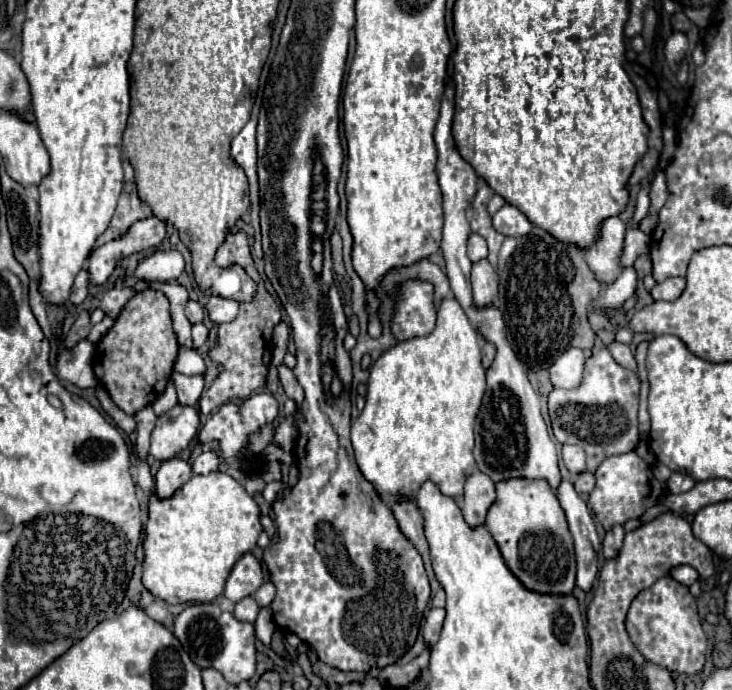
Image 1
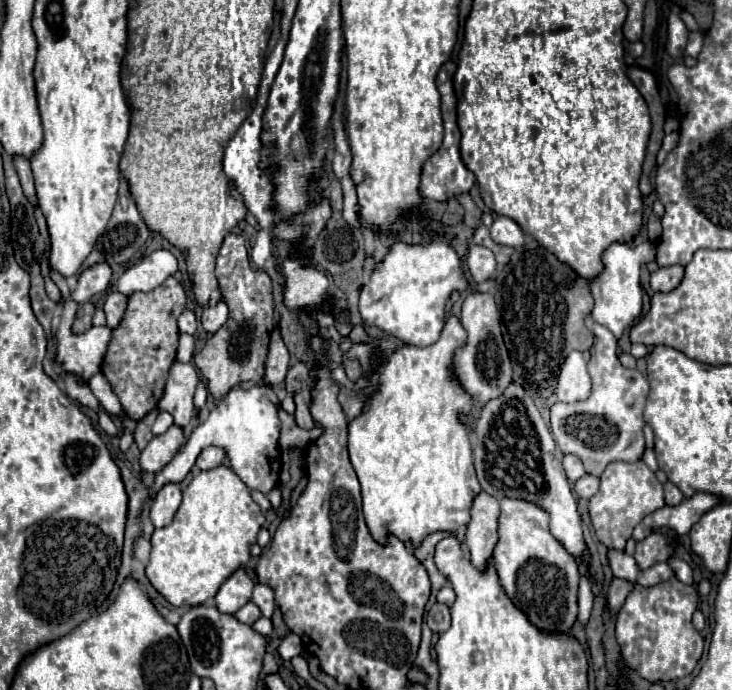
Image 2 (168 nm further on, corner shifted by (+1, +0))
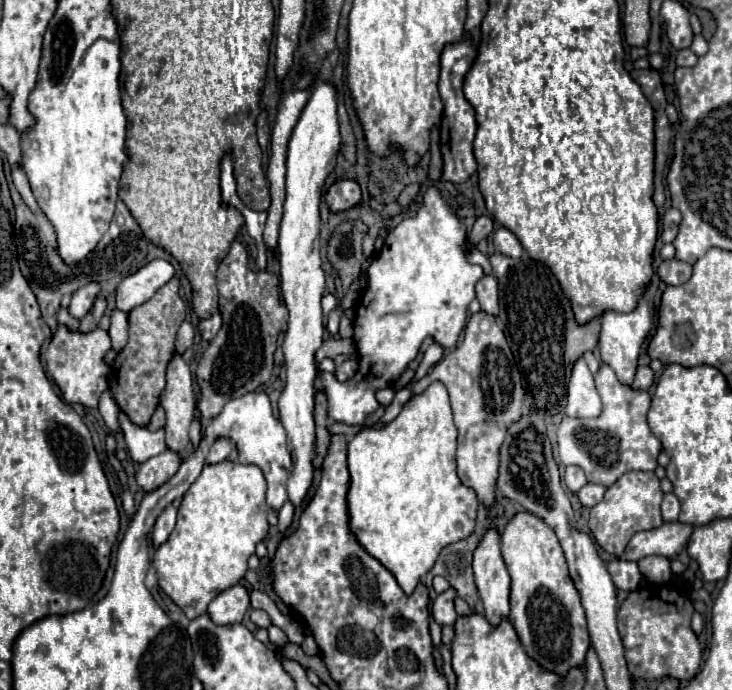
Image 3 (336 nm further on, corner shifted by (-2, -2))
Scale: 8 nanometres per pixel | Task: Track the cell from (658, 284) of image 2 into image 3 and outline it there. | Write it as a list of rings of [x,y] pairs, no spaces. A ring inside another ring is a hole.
[[[670,259],[670,261],[662,261],[658,265],[656,275],[666,283],[666,285],[682,285],[690,279],[692,275],[692,267],[684,261],[678,259]]]

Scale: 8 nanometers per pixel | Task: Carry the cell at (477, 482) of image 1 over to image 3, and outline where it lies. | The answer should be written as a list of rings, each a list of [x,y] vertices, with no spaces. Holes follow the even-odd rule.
[[[490,527],[474,551],[474,581],[484,603],[486,617],[492,625],[510,615],[510,575],[500,551],[500,533]]]

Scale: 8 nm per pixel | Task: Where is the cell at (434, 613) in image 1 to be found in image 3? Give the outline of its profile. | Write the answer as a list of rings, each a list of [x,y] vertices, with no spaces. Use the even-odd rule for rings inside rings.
[[[448,589],[444,593],[440,593],[436,597],[436,601],[432,603],[432,617],[438,625],[454,625],[456,621],[456,611],[454,611],[454,597],[456,597],[456,591]]]

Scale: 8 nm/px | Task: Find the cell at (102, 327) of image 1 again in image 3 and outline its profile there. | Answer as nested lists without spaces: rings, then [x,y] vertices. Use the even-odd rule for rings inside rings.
[[[58,325],[48,351],[46,351],[46,369],[62,391],[62,397],[68,403],[80,403],[84,407],[98,407],[98,397],[108,389],[108,365],[104,361],[106,353],[112,349],[110,335],[104,329],[94,329],[90,333],[70,331],[66,325]]]

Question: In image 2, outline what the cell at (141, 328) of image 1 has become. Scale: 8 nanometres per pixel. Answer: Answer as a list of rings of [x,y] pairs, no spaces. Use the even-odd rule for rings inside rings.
[[[169,277],[149,293],[133,293],[121,325],[113,329],[101,373],[111,383],[127,417],[133,421],[141,421],[151,409],[155,409],[163,395],[167,373],[177,351],[177,317],[183,313],[185,303],[187,297],[181,283],[175,277]]]

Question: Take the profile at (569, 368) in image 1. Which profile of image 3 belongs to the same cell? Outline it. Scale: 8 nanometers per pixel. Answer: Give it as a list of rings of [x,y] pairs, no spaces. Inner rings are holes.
[[[580,357],[574,363],[572,377],[568,383],[568,401],[566,401],[566,415],[570,417],[596,417],[600,415],[600,397],[594,387],[594,377]]]

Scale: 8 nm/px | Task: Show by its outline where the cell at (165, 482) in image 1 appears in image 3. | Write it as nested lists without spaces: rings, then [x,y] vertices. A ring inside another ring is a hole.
[[[170,503],[170,505],[158,515],[156,525],[154,525],[154,529],[152,529],[152,543],[154,543],[154,547],[162,545],[162,543],[168,539],[168,535],[170,535],[172,529],[174,529],[174,525],[176,525],[176,507]]]

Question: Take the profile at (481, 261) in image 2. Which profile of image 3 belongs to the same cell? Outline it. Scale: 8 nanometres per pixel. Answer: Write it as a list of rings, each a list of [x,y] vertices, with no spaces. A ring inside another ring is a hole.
[[[484,275],[476,285],[476,297],[484,311],[496,315],[498,311],[498,283],[494,275]]]

